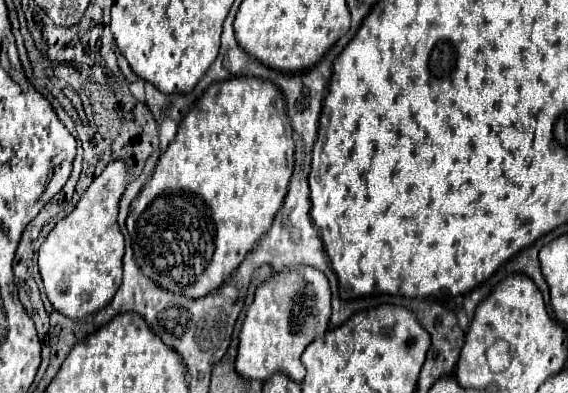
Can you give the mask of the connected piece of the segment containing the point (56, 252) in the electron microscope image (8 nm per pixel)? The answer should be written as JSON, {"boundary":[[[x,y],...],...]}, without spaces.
{"boundary":[[[112,161],[86,189],[74,211],[58,221],[38,251],[38,265],[46,295],[56,311],[82,319],[106,307],[122,283],[124,235],[118,227],[118,205],[126,189],[126,163]]]}

